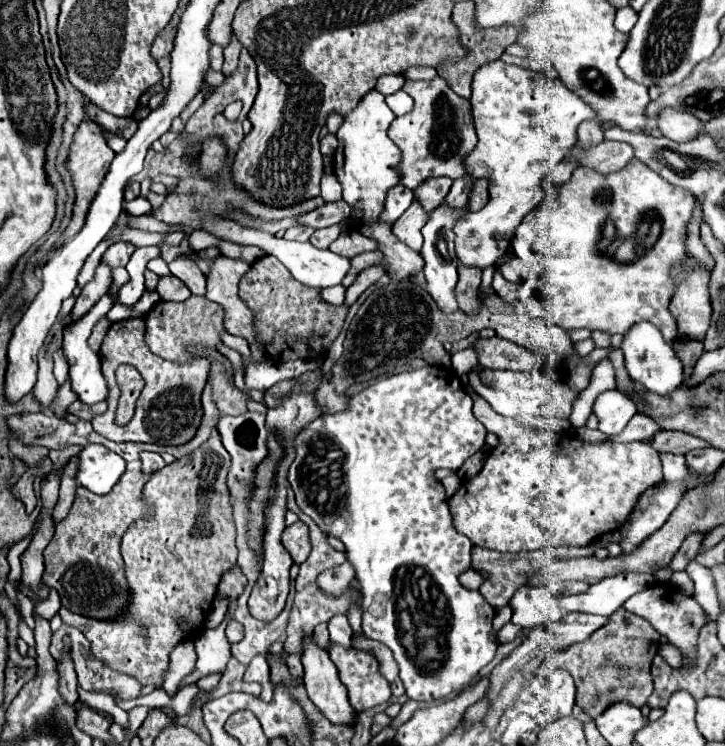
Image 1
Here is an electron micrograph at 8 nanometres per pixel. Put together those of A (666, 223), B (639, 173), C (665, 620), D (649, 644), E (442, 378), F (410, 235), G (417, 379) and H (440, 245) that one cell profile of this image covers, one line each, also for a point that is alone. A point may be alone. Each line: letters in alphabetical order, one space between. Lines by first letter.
A B
C
D
E G
F
H

